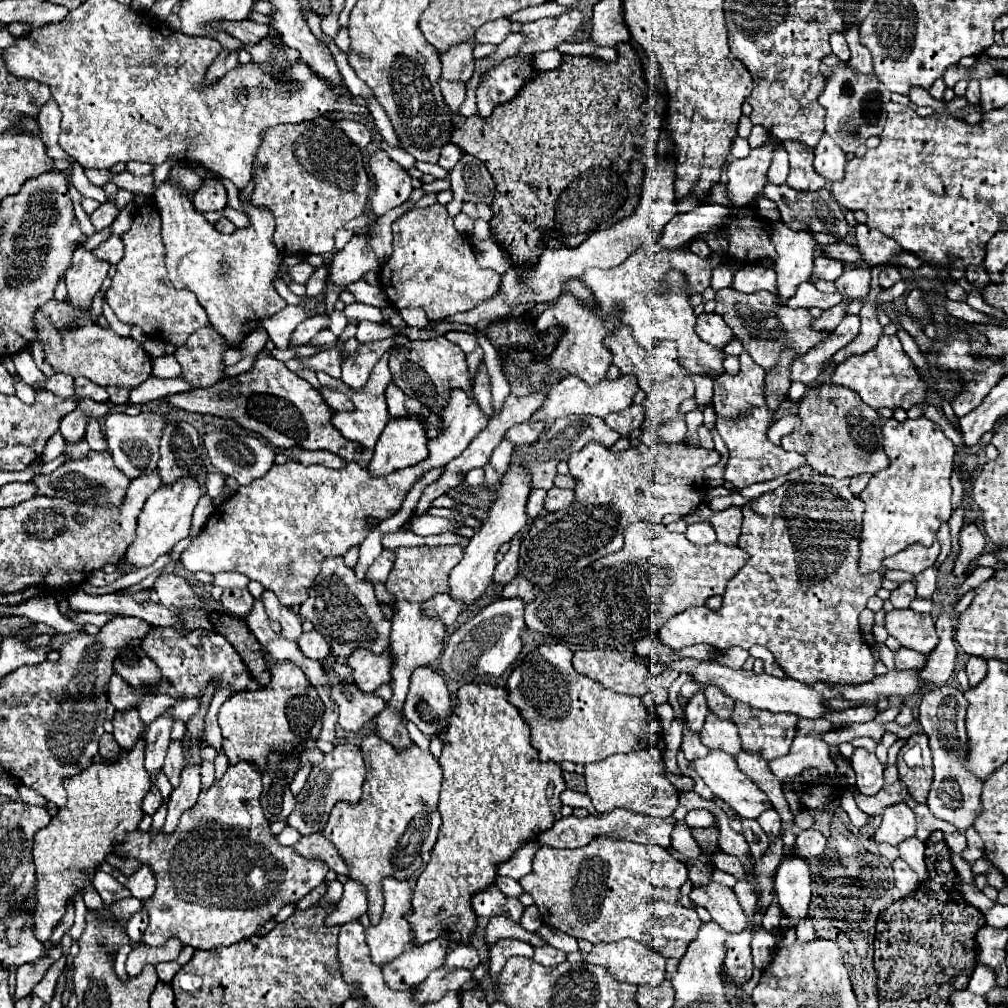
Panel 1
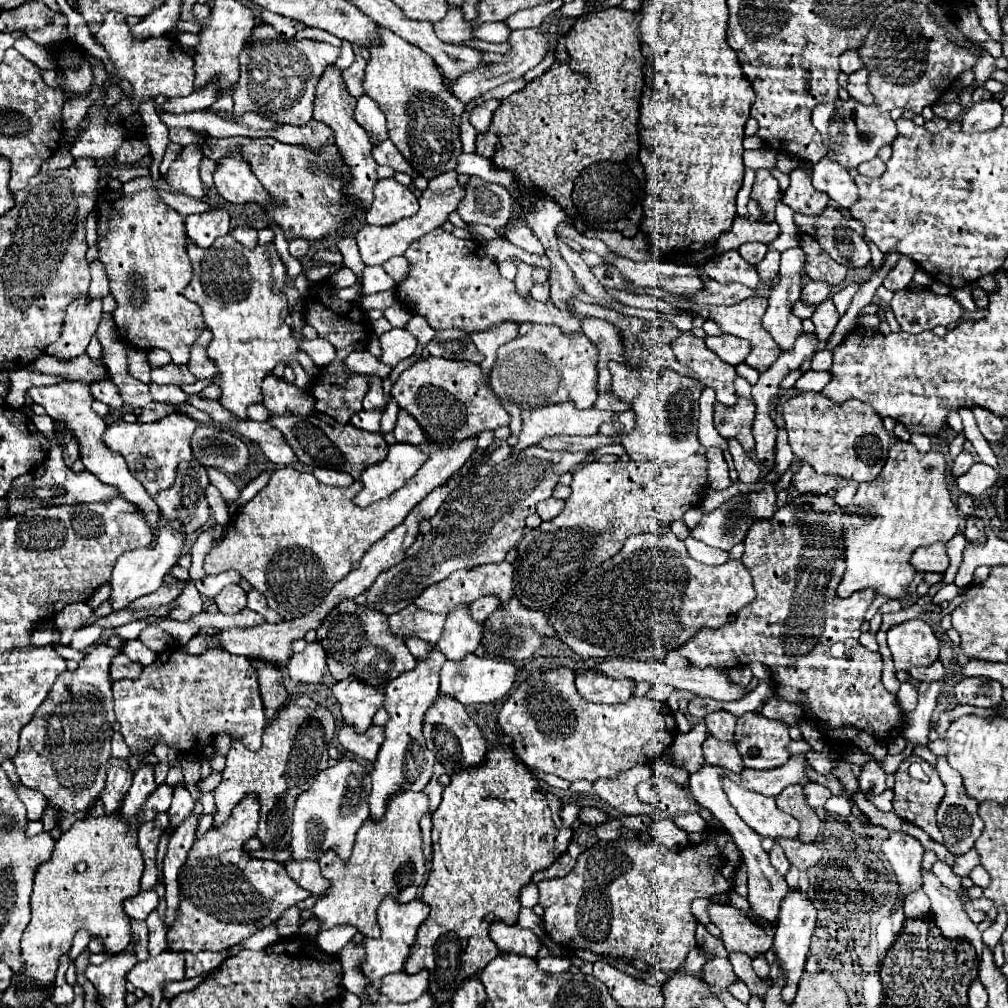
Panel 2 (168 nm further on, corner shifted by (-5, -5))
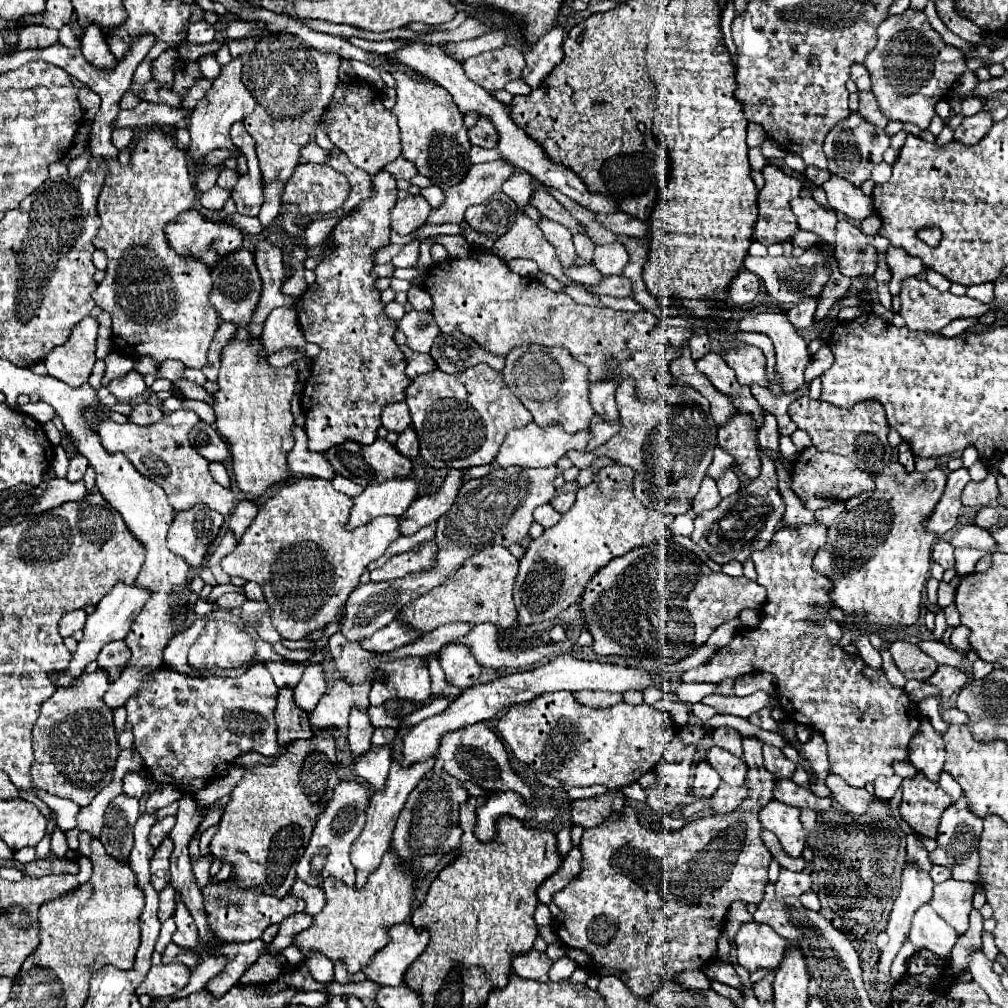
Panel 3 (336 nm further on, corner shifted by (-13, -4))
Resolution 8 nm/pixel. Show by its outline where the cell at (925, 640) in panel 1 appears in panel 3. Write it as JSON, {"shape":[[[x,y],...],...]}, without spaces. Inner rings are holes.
{"shape":[[[897,639],[891,643],[889,647],[895,665],[899,667],[899,671],[907,677],[907,679],[917,679],[917,681],[925,681],[927,677],[931,677],[937,669],[937,663],[927,657],[919,645],[909,643],[905,639]]]}

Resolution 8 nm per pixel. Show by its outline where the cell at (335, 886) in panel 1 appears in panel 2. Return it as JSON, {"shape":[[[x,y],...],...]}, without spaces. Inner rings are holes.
{"shape":[[[403,792],[387,804],[385,818],[381,822],[367,820],[355,838],[353,854],[347,864],[339,862],[333,854],[323,854],[319,860],[321,874],[331,882],[325,896],[311,908],[311,917],[299,927],[299,936],[312,938],[319,930],[329,930],[339,924],[355,926],[357,932],[377,938],[377,908],[385,896],[393,896],[397,902],[411,902],[417,890],[425,884],[425,856],[421,852],[419,820],[427,812],[429,800],[425,792]]]}

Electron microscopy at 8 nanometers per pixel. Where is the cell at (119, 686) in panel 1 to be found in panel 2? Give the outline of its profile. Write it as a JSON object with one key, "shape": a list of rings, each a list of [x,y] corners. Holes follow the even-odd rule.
{"shape":[[[175,648],[161,652],[157,656],[161,662],[153,662],[151,666],[143,668],[137,680],[119,680],[113,684],[115,696],[115,716],[121,724],[121,734],[131,750],[131,754],[151,752],[159,742],[167,744],[169,748],[177,750],[181,756],[197,756],[203,754],[205,746],[213,746],[219,734],[229,734],[231,738],[243,742],[249,750],[257,752],[261,748],[261,736],[267,728],[267,720],[263,714],[263,700],[259,694],[257,672],[253,664],[243,658],[223,650],[207,650],[201,656],[187,656]]]}

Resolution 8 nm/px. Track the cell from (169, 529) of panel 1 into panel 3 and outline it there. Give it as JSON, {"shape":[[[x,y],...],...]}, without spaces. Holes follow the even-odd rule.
{"shape":[[[119,581],[119,585],[115,585],[113,591],[101,599],[101,603],[97,605],[95,613],[87,617],[87,623],[85,623],[85,629],[83,629],[83,633],[85,633],[85,635],[83,635],[83,641],[79,643],[77,651],[73,653],[73,659],[71,659],[69,667],[67,667],[59,677],[55,677],[57,685],[71,685],[71,681],[73,681],[75,677],[79,677],[91,661],[97,659],[97,655],[99,655],[99,651],[103,649],[103,645],[107,645],[109,641],[125,639],[125,635],[127,635],[129,629],[131,629],[131,621],[135,621],[135,617],[141,613],[141,609],[143,609],[147,597],[151,597],[151,593],[147,593],[147,589],[137,587],[137,585],[133,585],[133,583],[127,585],[127,583],[121,583],[121,581]]]}

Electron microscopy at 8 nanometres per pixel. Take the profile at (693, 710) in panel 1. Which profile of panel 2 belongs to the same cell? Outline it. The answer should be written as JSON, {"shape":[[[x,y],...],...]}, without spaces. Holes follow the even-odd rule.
{"shape":[[[703,722],[697,724],[687,734],[677,734],[675,742],[669,748],[669,754],[673,758],[673,764],[677,768],[687,770],[689,774],[699,772],[703,768],[703,764],[705,764],[703,752],[701,752],[701,744],[705,742],[707,736],[709,736],[707,734],[707,726]]]}

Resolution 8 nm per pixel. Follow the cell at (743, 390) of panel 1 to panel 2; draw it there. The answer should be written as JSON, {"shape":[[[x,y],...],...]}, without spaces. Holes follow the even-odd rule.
{"shape":[[[739,398],[735,406],[725,408],[723,404],[715,402],[715,428],[727,440],[739,440],[745,452],[753,450],[753,436],[751,436],[751,422],[755,418],[755,404]]]}

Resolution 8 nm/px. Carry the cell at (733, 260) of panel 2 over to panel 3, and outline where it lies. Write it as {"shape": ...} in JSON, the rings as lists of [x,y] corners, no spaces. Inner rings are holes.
{"shape":[[[741,269],[733,277],[733,281],[727,289],[727,295],[735,305],[747,305],[747,303],[753,303],[753,299],[759,293],[759,287],[761,287],[759,277],[755,277],[755,273],[751,273],[747,269]]]}

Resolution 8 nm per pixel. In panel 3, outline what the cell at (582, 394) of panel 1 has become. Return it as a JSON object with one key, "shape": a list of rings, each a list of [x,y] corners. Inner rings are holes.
{"shape":[[[531,421],[529,425],[525,425],[523,429],[513,429],[511,433],[507,433],[495,463],[499,467],[509,467],[509,465],[519,465],[519,467],[547,467],[557,463],[565,451],[569,449],[579,449],[583,451],[587,447],[587,443],[591,441],[591,429],[583,429],[579,433],[567,433],[565,429],[559,429],[559,425],[535,425],[535,421]]]}

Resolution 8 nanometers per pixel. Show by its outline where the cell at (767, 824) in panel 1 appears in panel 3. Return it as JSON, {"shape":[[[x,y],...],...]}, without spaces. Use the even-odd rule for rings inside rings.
{"shape":[[[781,869],[779,879],[775,883],[777,897],[787,897],[787,895],[799,897],[809,887],[811,887],[809,873],[805,873],[805,871],[789,871],[789,869]]]}

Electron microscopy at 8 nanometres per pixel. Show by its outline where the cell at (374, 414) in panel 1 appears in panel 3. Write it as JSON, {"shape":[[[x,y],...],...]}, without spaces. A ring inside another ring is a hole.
{"shape":[[[409,311],[405,317],[399,321],[399,329],[407,337],[407,347],[413,353],[429,353],[433,339],[439,335],[439,327],[433,319],[431,313],[419,313],[419,311]]]}

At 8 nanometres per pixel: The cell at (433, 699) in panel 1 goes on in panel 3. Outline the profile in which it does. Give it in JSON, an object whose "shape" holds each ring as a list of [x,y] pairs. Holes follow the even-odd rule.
{"shape":[[[475,723],[467,729],[457,729],[455,733],[447,733],[447,737],[441,737],[439,759],[443,761],[443,769],[459,781],[473,781],[481,785],[481,789],[489,791],[515,791],[527,803],[535,803],[535,793],[511,771],[503,743],[485,723]]]}

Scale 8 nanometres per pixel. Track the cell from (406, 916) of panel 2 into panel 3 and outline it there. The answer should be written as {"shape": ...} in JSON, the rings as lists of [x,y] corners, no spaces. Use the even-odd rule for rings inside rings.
{"shape":[[[397,923],[389,929],[391,941],[375,953],[373,963],[363,969],[367,979],[379,985],[403,985],[407,967],[425,951],[429,943],[427,929],[417,929],[411,923]]]}

